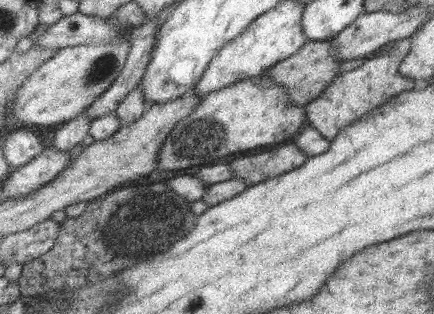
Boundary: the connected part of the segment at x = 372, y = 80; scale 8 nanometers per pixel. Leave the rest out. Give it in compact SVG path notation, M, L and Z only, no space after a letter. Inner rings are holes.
M410 37L400 40L394 48L368 57L365 61L349 70L337 75L337 77L320 93L320 96L308 105L304 105L306 120L309 126L326 140L331 141L334 135L347 124L364 117L370 110L379 108L389 99L398 94L412 89L413 80L404 78L398 74L398 65L406 56L410 48Z

